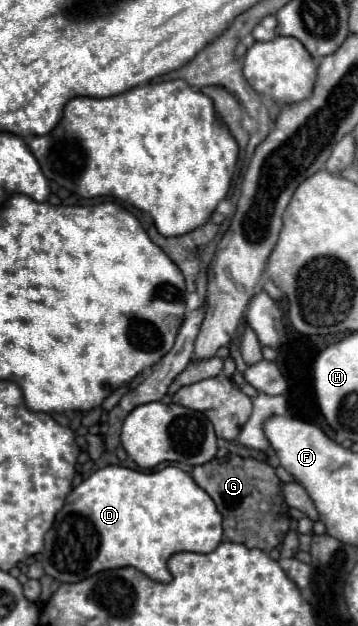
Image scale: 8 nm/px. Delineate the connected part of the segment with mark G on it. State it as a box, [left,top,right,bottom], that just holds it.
[191,453,291,553]

